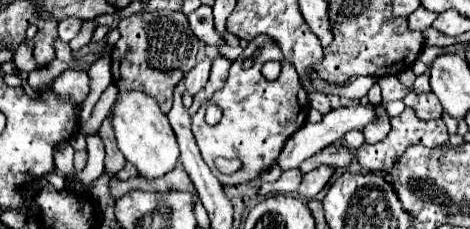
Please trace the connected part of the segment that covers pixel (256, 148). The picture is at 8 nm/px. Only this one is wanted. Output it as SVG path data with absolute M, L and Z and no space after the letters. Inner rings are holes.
M258 35L248 43L242 55L232 63L226 85L220 91L216 91L212 99L204 103L198 109L198 113L192 117L192 131L202 151L202 157L206 165L212 169L212 173L216 175L216 179L222 185L238 185L238 183L246 183L254 179L256 173L260 173L262 169L266 169L278 159L284 147L284 141L306 123L308 109L310 109L308 95L304 93L304 87L300 85L300 77L296 77L296 69L292 69L292 65L288 65L284 57L280 57L280 47L276 45L276 41L272 41L272 37ZM258 47L262 47L262 55L256 55ZM246 59L252 59L250 69L242 67ZM266 61L282 63L282 71L276 81L268 81L262 75L262 65ZM208 105L216 105L222 109L222 119L218 125L206 125L204 115L206 115ZM216 157L240 159L244 167L234 175L222 175L214 167Z

